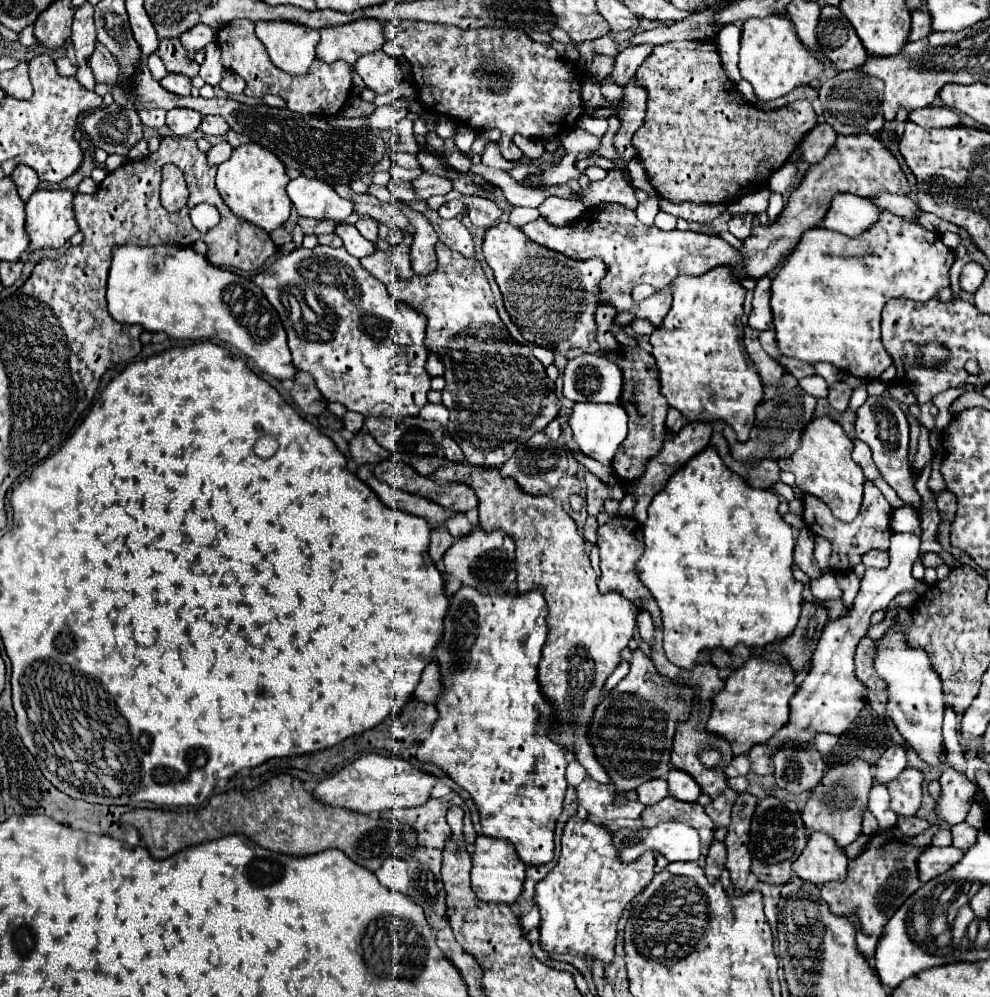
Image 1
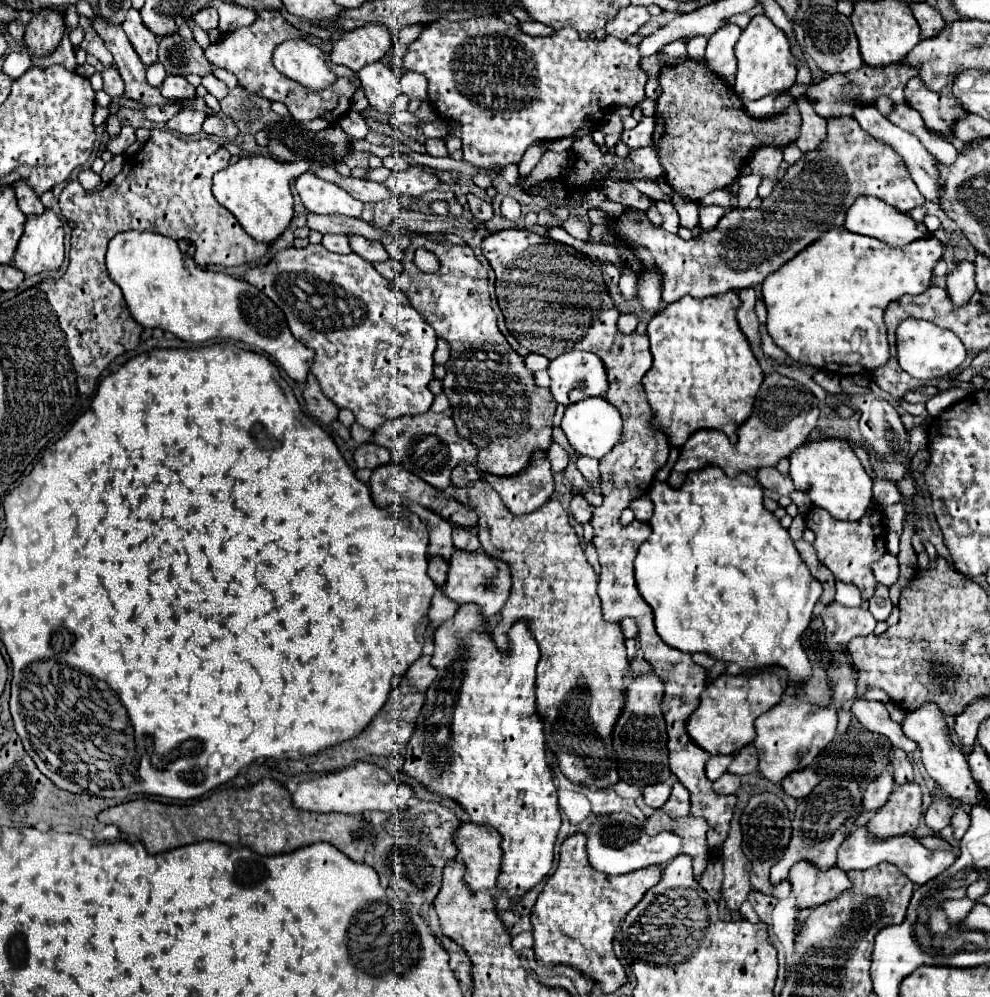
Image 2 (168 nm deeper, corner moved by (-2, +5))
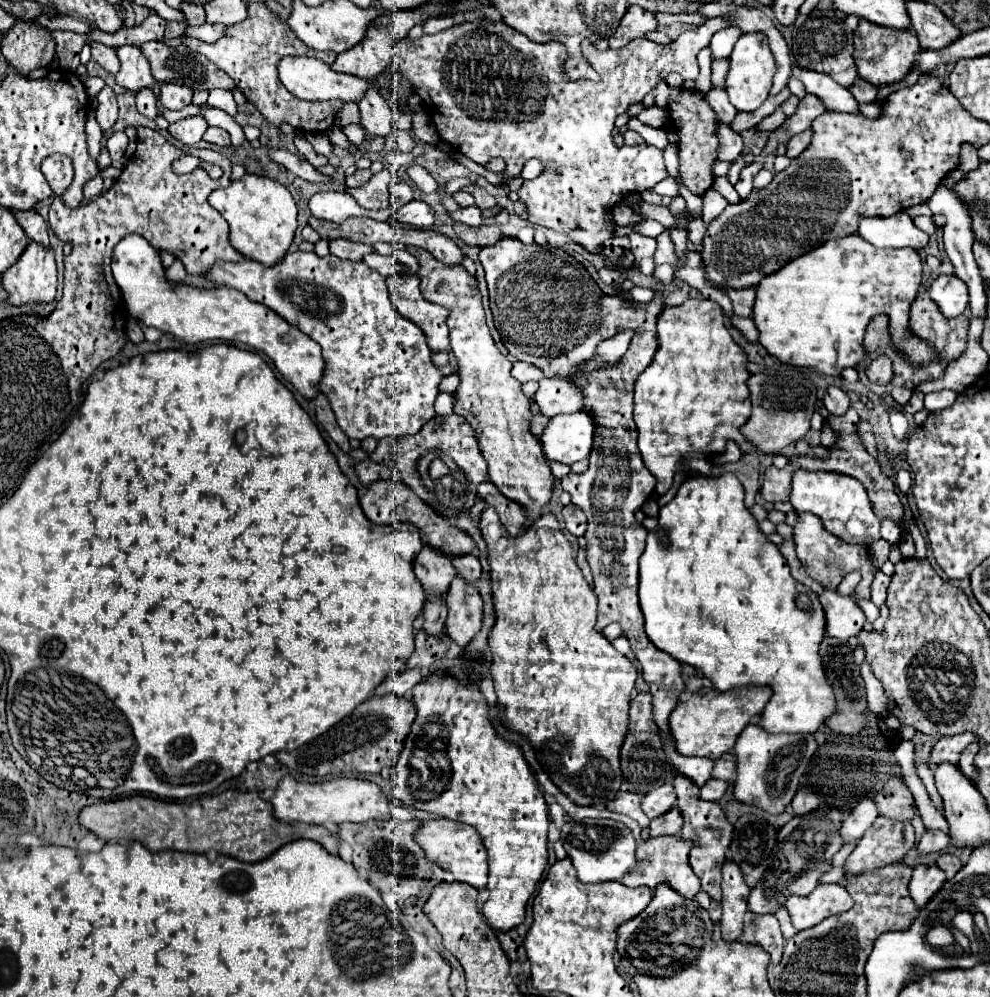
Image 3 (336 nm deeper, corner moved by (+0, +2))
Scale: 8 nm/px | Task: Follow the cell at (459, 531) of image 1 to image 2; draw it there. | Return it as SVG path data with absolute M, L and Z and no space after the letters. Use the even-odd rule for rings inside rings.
M453 526L453 544L455 544L455 548L465 548L465 550L471 550L471 552L481 548L475 530L461 528L461 526Z

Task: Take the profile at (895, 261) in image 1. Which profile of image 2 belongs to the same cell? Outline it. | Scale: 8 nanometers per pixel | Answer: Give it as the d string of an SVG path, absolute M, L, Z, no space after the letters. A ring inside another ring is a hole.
M831 228L817 242L809 244L809 248L801 250L793 260L765 278L761 292L767 306L767 332L795 362L829 370L839 376L853 376L885 366L889 360L889 346L883 310L889 300L897 300L901 294L925 292L931 286L933 268L943 258L943 252L945 246L937 238L921 238L905 246L891 246L869 236L847 232L845 228Z

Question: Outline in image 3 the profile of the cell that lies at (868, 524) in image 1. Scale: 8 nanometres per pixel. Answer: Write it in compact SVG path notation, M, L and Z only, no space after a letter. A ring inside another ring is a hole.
M797 513L797 523L793 527L793 541L797 547L797 557L799 561L805 565L807 573L819 581L823 587L827 589L837 589L837 585L841 583L841 579L851 573L851 571L859 571L861 573L861 583L857 585L857 599L867 599L869 595L869 585L875 577L875 567L871 565L869 559L869 549L863 545L851 545L851 543L843 543L839 537L831 535L829 531L823 531L823 525L819 523L819 519L815 519L815 515L807 515L807 513Z

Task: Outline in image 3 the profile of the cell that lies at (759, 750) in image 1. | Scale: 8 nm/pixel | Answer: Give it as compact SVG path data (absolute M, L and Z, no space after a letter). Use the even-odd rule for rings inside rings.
M721 755L717 761L715 761L715 767L711 769L711 777L715 779L723 779L723 781L731 781L735 773L735 759L733 755Z

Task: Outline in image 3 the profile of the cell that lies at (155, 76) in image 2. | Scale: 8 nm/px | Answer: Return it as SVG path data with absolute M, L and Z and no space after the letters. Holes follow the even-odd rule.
M143 89L143 91L139 91L137 97L135 97L135 107L137 107L137 111L139 111L141 115L149 117L149 119L155 119L155 117L159 115L155 103L157 103L157 99L155 99L155 95L153 95L151 89Z

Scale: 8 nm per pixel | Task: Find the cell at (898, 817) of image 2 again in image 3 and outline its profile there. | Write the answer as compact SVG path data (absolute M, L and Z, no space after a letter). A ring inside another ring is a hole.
M877 817L867 829L867 835L857 843L853 853L847 857L845 875L861 875L879 867L903 861L907 851L915 845L915 833L909 821L893 821Z

